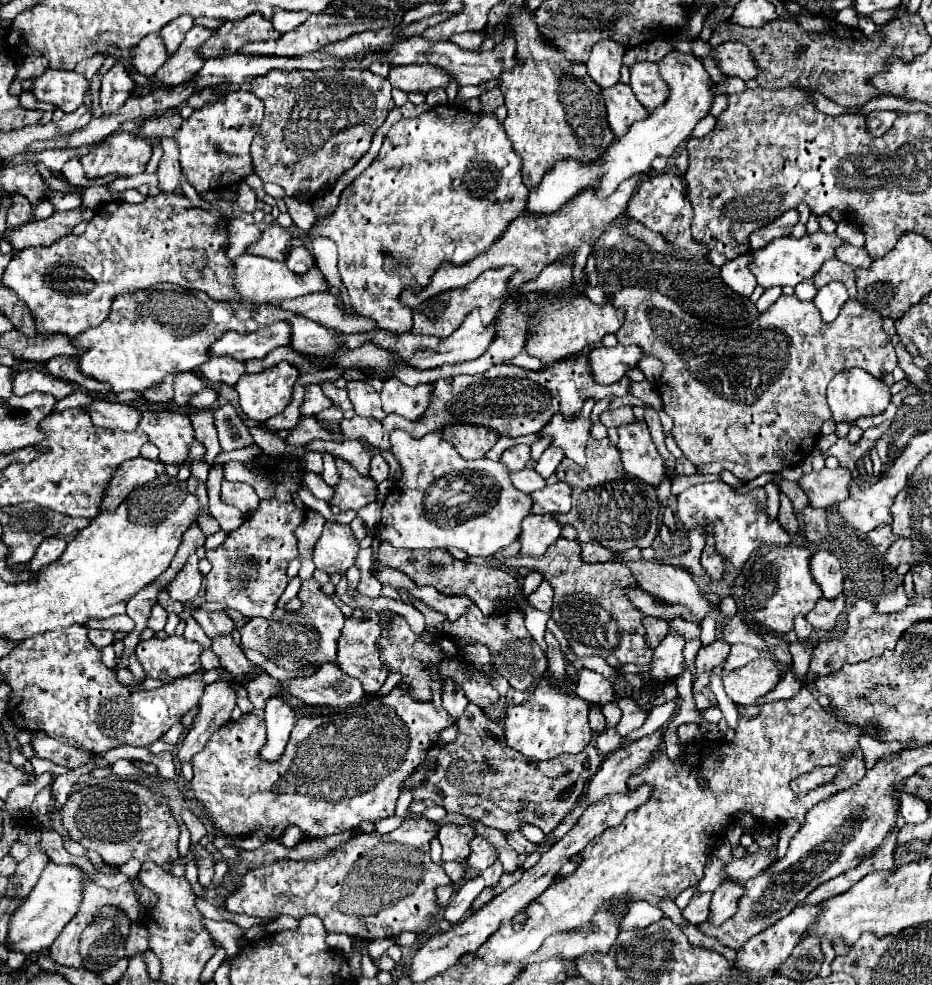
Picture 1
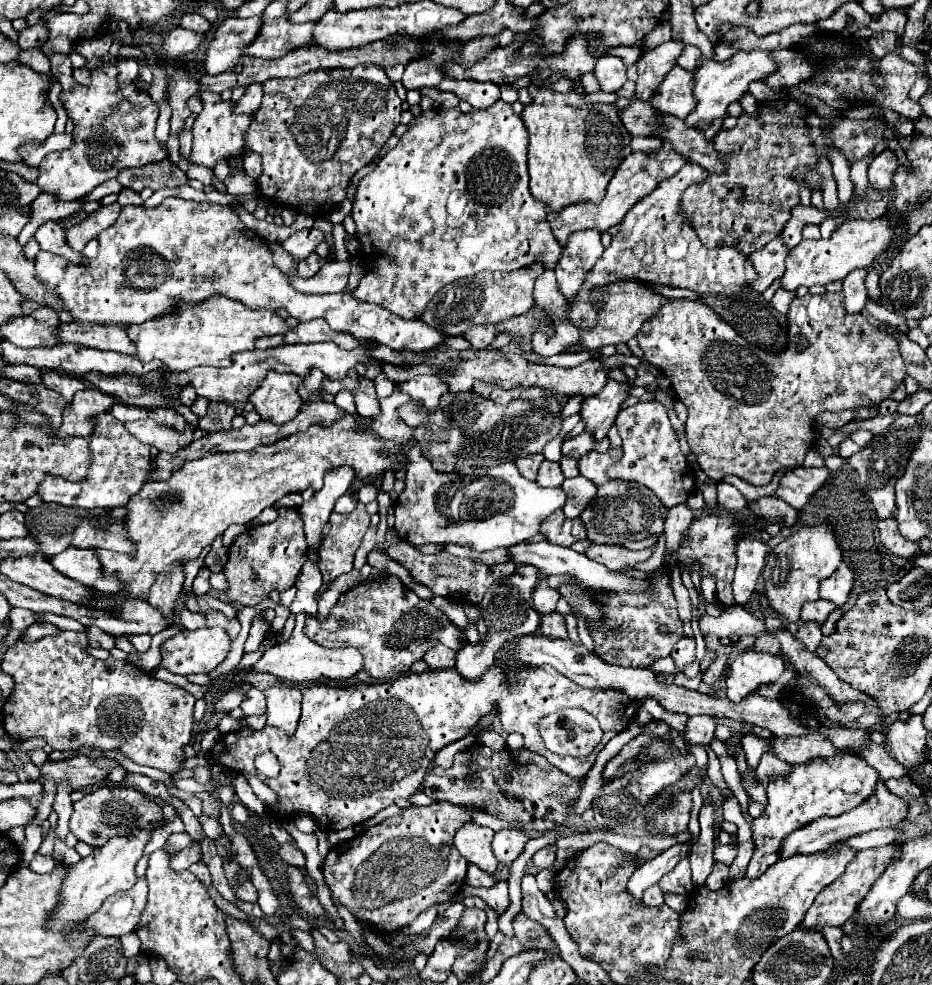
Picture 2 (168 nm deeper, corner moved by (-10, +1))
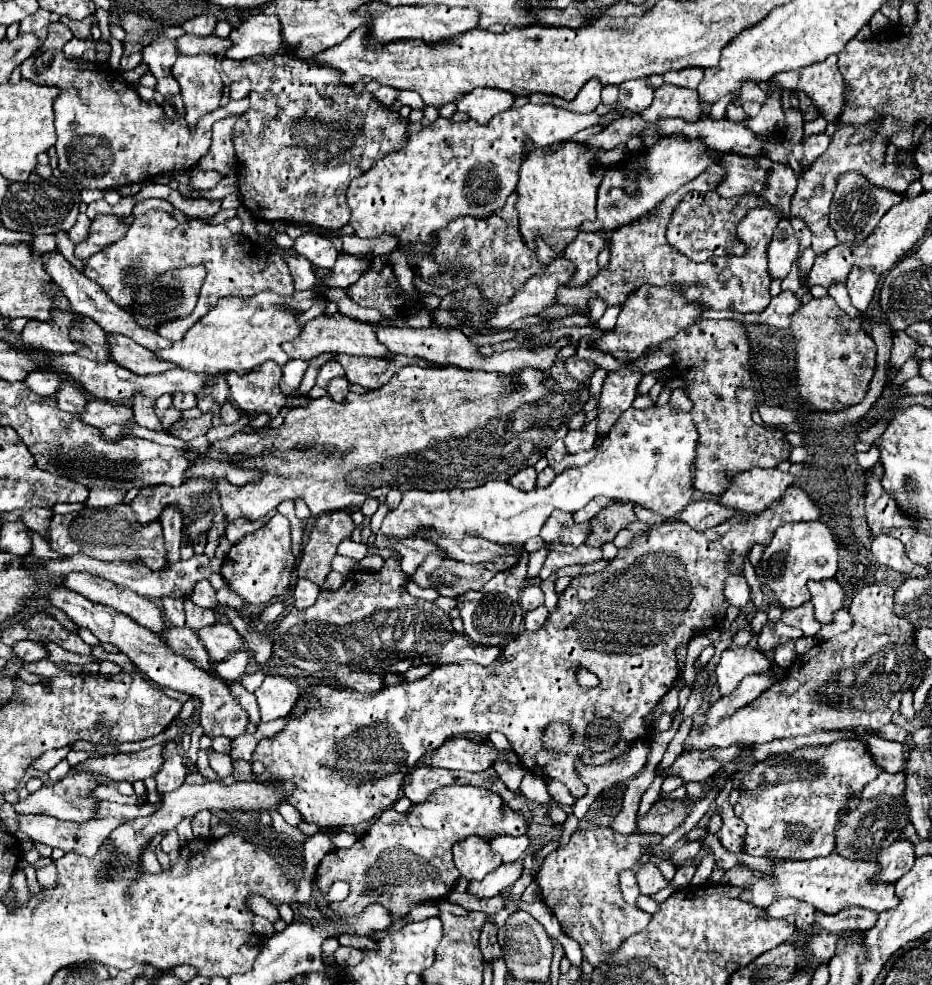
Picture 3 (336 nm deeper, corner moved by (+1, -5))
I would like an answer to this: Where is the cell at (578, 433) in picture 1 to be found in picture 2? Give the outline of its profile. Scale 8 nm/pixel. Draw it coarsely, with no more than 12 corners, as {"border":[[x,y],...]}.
{"border":[[609,380],[581,406],[585,430],[603,440],[629,384]]}

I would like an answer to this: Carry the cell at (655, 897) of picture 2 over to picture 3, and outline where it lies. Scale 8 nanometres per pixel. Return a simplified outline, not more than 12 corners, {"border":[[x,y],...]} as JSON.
{"border":[[632,870],[620,874],[620,890],[628,904],[640,898],[638,882]]}

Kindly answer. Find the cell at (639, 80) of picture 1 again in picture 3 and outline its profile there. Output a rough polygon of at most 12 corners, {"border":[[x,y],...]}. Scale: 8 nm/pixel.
{"border":[[662,84],[642,118],[700,118],[696,90]]}

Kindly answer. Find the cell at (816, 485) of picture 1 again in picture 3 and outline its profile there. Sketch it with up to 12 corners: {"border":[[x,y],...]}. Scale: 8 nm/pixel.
{"border":[[776,468],[740,472],[720,504],[760,514],[794,484]]}

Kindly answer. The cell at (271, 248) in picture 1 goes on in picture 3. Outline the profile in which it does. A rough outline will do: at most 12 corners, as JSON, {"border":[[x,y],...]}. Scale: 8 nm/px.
{"border":[[314,234],[298,236],[292,250],[314,266],[334,266],[338,250],[332,240]]}

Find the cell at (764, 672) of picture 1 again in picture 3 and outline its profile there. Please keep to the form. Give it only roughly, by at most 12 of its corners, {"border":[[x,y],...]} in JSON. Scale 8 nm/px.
{"border":[[750,646],[728,648],[716,666],[720,696],[744,676],[770,670],[766,654]]}

